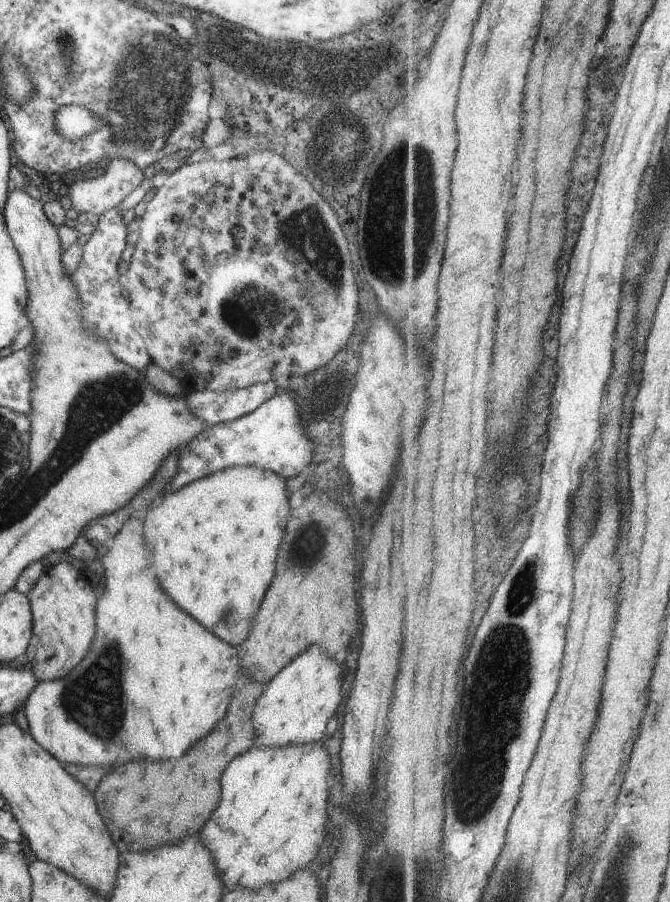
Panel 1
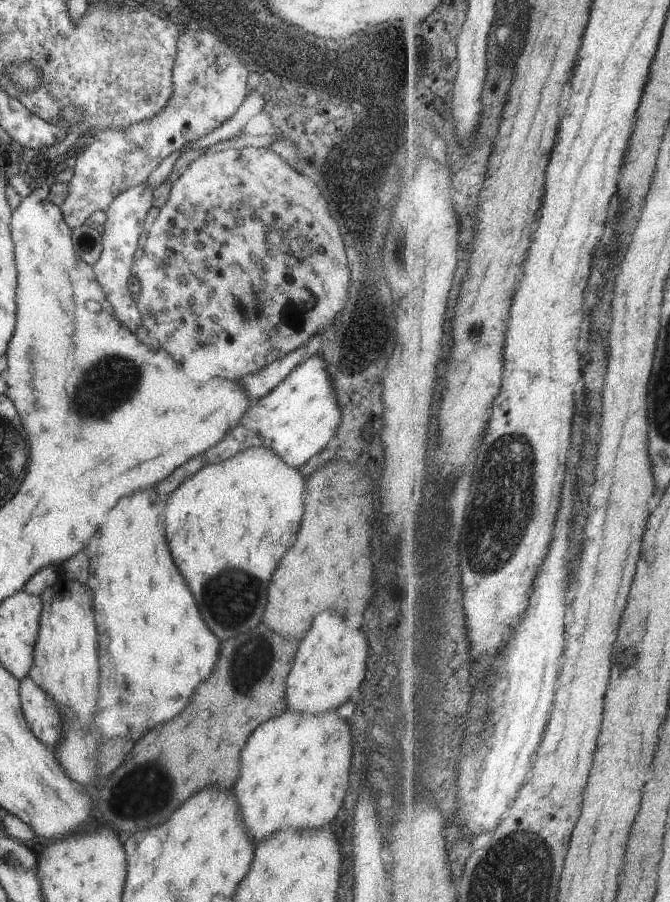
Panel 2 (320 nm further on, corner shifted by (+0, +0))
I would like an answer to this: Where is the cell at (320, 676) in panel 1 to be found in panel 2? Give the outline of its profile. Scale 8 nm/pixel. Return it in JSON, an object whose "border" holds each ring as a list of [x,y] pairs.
{"border":[[[325,610],[319,612],[312,620],[309,632],[299,642],[293,666],[285,680],[285,698],[287,708],[298,713],[314,715],[325,711],[335,711],[345,700],[349,700],[351,692],[359,686],[365,672],[367,646],[361,630],[349,628],[343,618],[335,612]]]}

